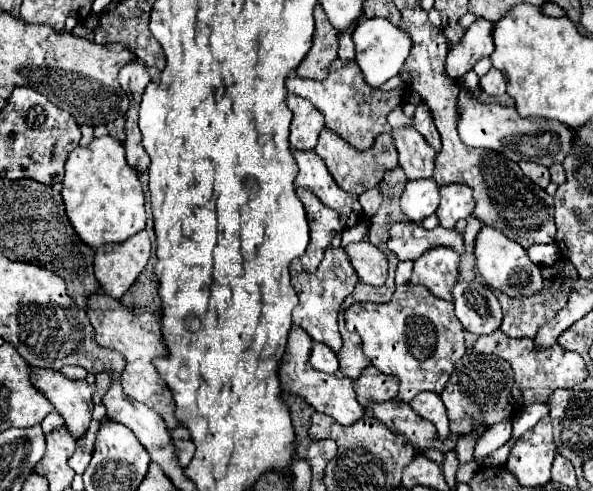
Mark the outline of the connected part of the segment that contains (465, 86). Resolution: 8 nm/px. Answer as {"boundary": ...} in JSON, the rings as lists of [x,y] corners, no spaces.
{"boundary":[[[468,71],[462,77],[462,93],[460,93],[460,119],[458,119],[458,133],[460,139],[468,147],[482,147],[500,151],[512,161],[536,161],[544,167],[550,167],[554,163],[562,163],[564,157],[570,153],[574,143],[574,131],[568,129],[564,123],[554,119],[522,119],[516,111],[516,107],[502,107],[498,103],[480,103],[472,95],[472,85],[478,85],[478,77],[474,71]]]}

